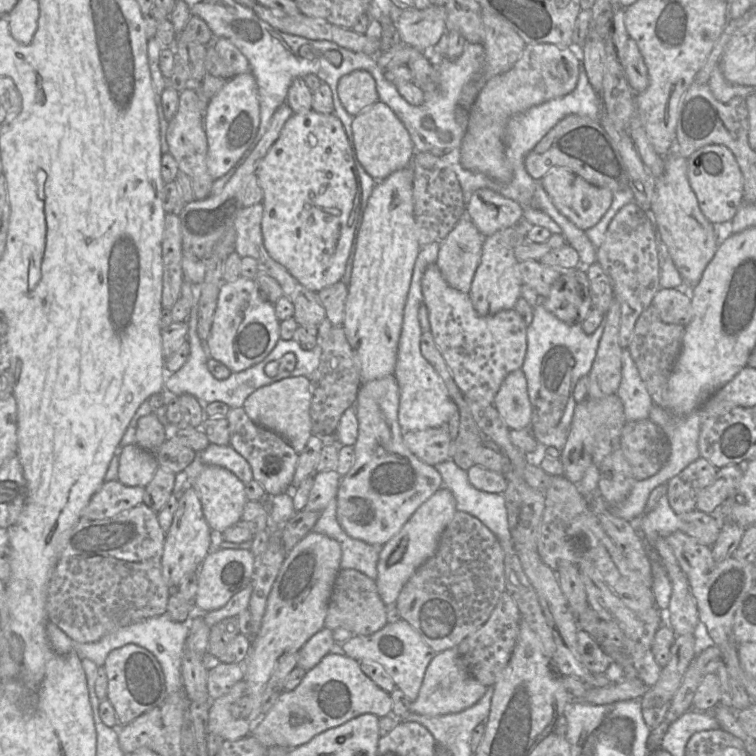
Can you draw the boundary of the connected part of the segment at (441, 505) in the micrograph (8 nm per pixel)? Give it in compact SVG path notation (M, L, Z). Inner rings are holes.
M440 487L413 513L400 531L383 545L377 563L376 585L387 607L395 605L405 583L425 561L435 554L440 537L456 511L456 500L452 492L446 487Z

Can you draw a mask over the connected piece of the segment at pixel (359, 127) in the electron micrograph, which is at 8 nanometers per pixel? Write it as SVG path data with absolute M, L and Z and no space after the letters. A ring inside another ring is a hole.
M376 101L366 110L354 116L352 131L357 159L376 181L381 181L393 172L410 165L414 156L411 137L393 110L382 101Z

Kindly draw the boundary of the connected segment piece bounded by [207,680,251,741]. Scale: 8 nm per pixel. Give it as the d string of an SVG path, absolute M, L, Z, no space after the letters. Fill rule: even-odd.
M244 680L238 681L230 691L212 701L208 712L208 733L215 733L224 740L235 741L250 734L251 724L246 718L234 718L230 705L243 693L247 693Z

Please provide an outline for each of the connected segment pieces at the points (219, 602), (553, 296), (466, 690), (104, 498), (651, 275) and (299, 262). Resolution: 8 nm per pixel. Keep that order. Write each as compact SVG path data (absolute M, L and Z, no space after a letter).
M219 549L208 553L198 569L198 590L193 605L207 612L225 606L232 596L251 582L256 559L250 550Z
M586 267L561 269L549 295L541 303L548 312L569 325L582 323L592 307Z
M457 647L450 648L436 653L428 665L418 697L411 703L409 711L426 716L458 713L478 702L486 688L470 674Z
M118 480L104 482L82 511L81 519L112 518L143 503L145 487L124 486Z
M635 201L624 205L611 220L604 241L597 248L597 262L611 282L613 299L620 304L619 343L622 349L627 349L638 317L652 304L660 289L654 229L648 213Z
M313 109L293 113L255 173L263 191L261 229L269 255L311 291L341 281L356 235L361 183L339 118Z

